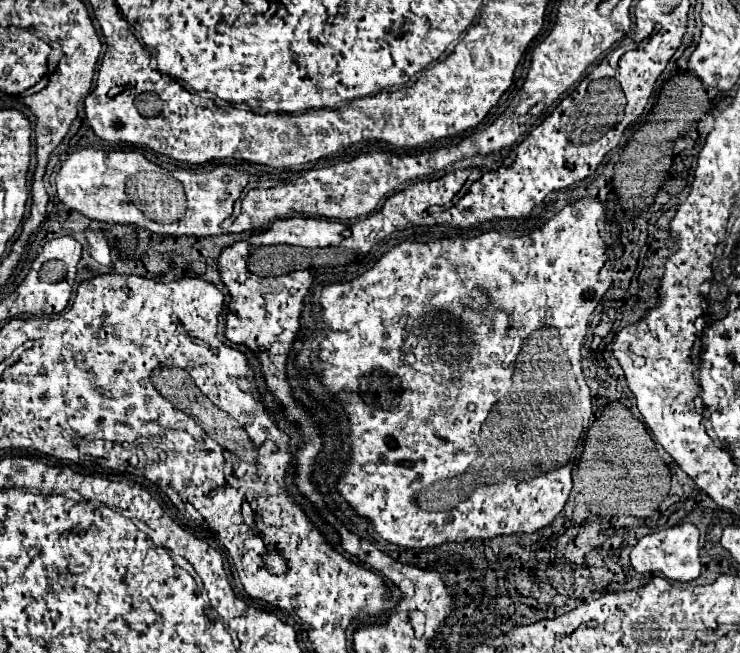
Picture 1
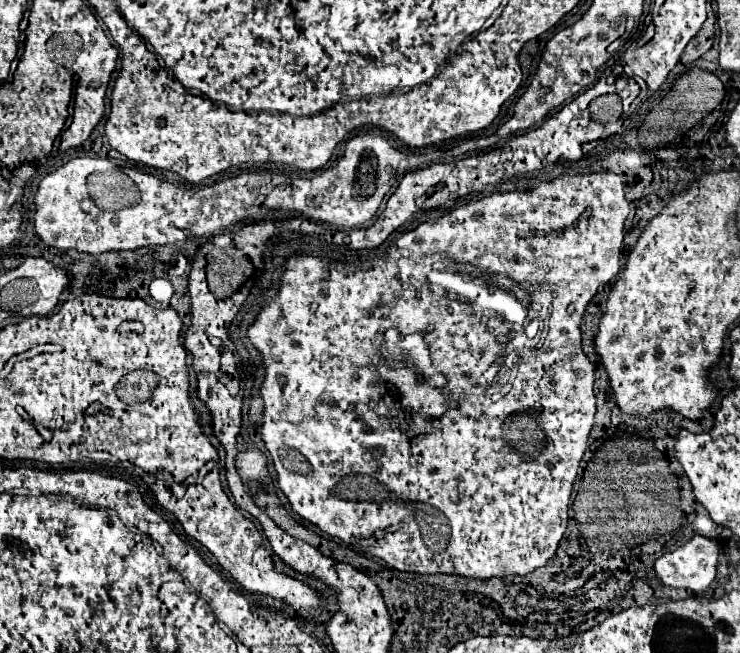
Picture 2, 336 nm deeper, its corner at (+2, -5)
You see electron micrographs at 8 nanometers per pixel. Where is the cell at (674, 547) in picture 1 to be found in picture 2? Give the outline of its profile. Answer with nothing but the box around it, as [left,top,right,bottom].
[654,536,718,592]

